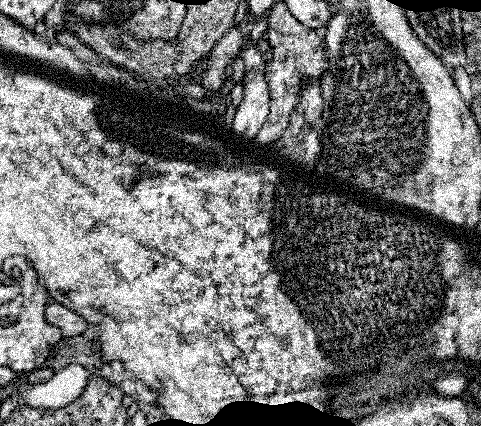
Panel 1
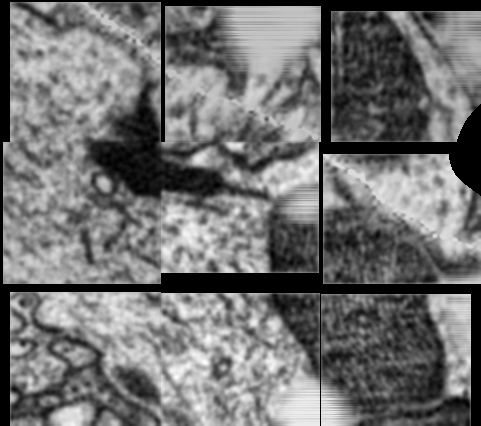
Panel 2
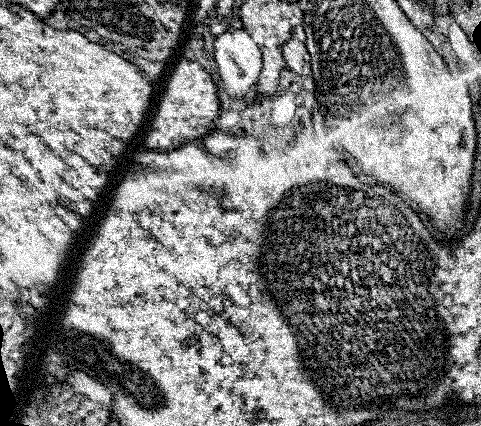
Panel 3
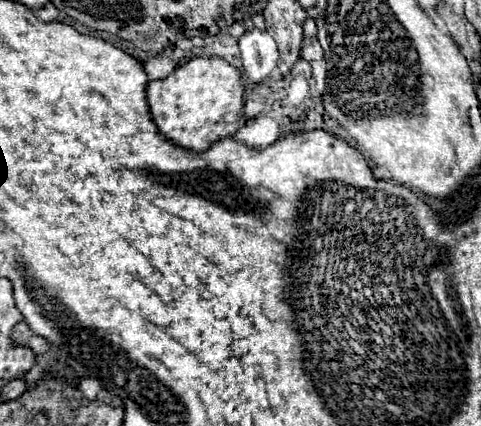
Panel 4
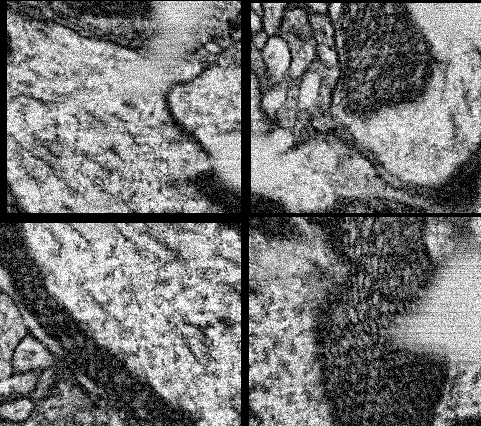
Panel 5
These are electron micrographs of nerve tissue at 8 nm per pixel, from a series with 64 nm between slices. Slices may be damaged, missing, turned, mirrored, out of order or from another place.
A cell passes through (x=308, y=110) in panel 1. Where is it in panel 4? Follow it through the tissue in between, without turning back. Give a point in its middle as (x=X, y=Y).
(x=311, y=49)

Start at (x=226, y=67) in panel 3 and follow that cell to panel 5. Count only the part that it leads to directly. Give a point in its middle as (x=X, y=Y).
(x=277, y=61)

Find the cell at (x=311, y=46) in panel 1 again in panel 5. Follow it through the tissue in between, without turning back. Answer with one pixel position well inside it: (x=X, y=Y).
(x=295, y=30)

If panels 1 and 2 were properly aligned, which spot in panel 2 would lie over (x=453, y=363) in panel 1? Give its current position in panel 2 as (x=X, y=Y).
(x=455, y=397)

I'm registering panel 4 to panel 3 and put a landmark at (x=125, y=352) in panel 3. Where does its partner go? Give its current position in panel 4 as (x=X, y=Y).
(x=141, y=362)

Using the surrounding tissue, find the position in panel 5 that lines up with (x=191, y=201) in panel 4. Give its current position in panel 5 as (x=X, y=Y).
(x=195, y=202)

